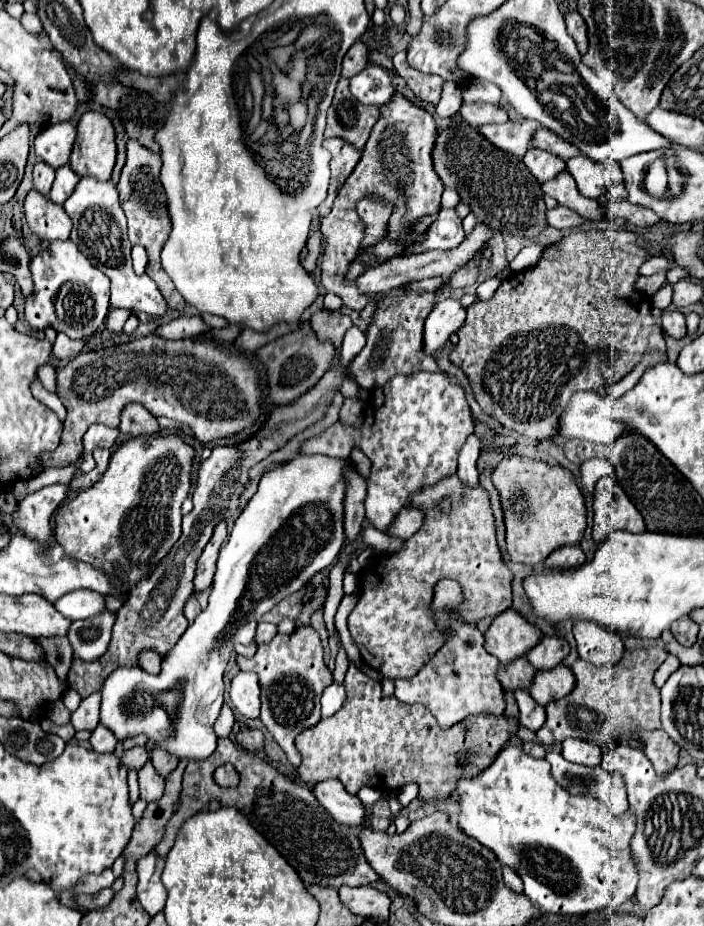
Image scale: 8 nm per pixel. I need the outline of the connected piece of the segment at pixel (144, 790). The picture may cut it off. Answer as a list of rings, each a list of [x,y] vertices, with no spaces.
[[[147,761],[139,769],[139,789],[141,789],[141,799],[145,799],[147,803],[161,799],[161,793],[165,789],[165,779],[155,771],[151,761]]]

